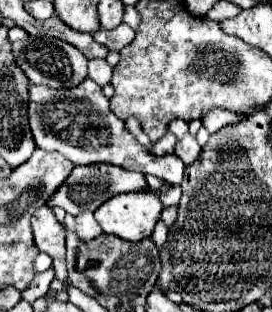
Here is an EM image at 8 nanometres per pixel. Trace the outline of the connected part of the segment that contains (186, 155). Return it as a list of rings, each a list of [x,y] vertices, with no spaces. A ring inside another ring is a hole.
[[[184,135],[176,143],[176,149],[174,149],[174,153],[184,161],[184,165],[192,165],[200,157],[200,151],[202,151],[202,147],[198,145],[198,141],[192,135]]]

